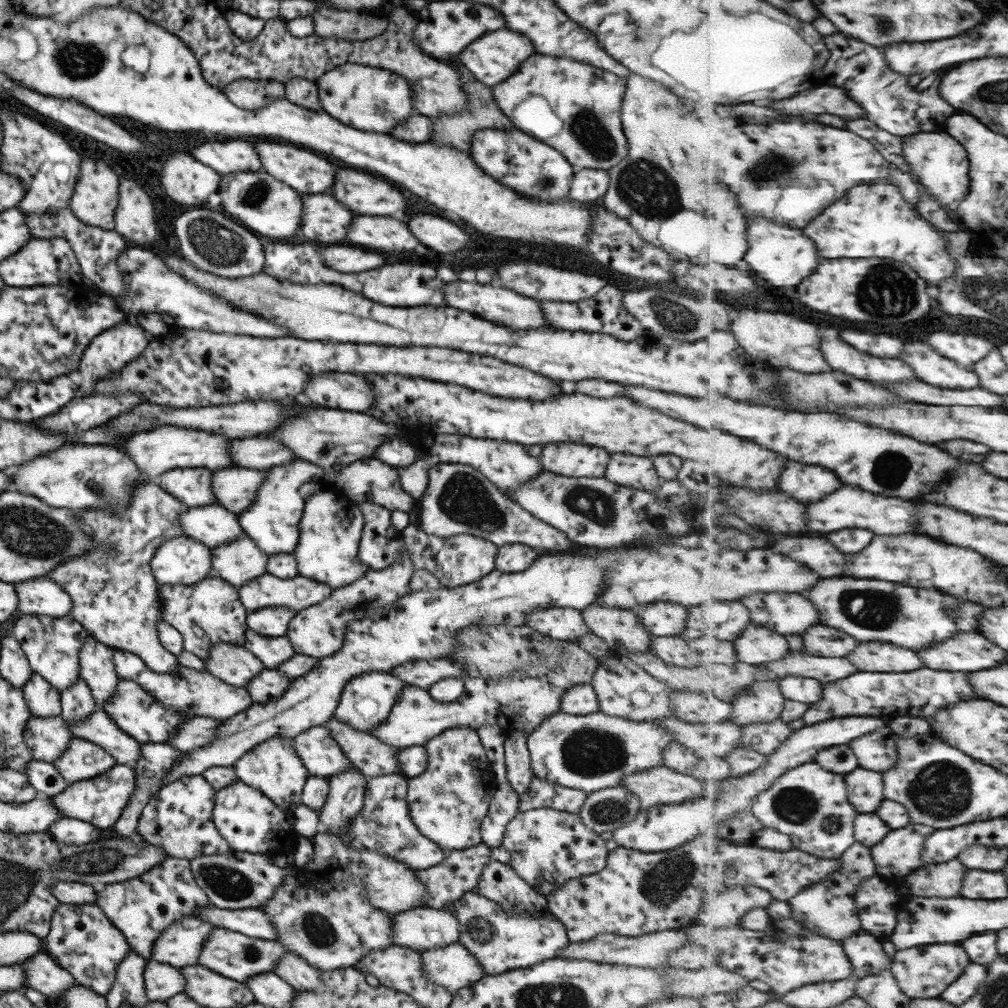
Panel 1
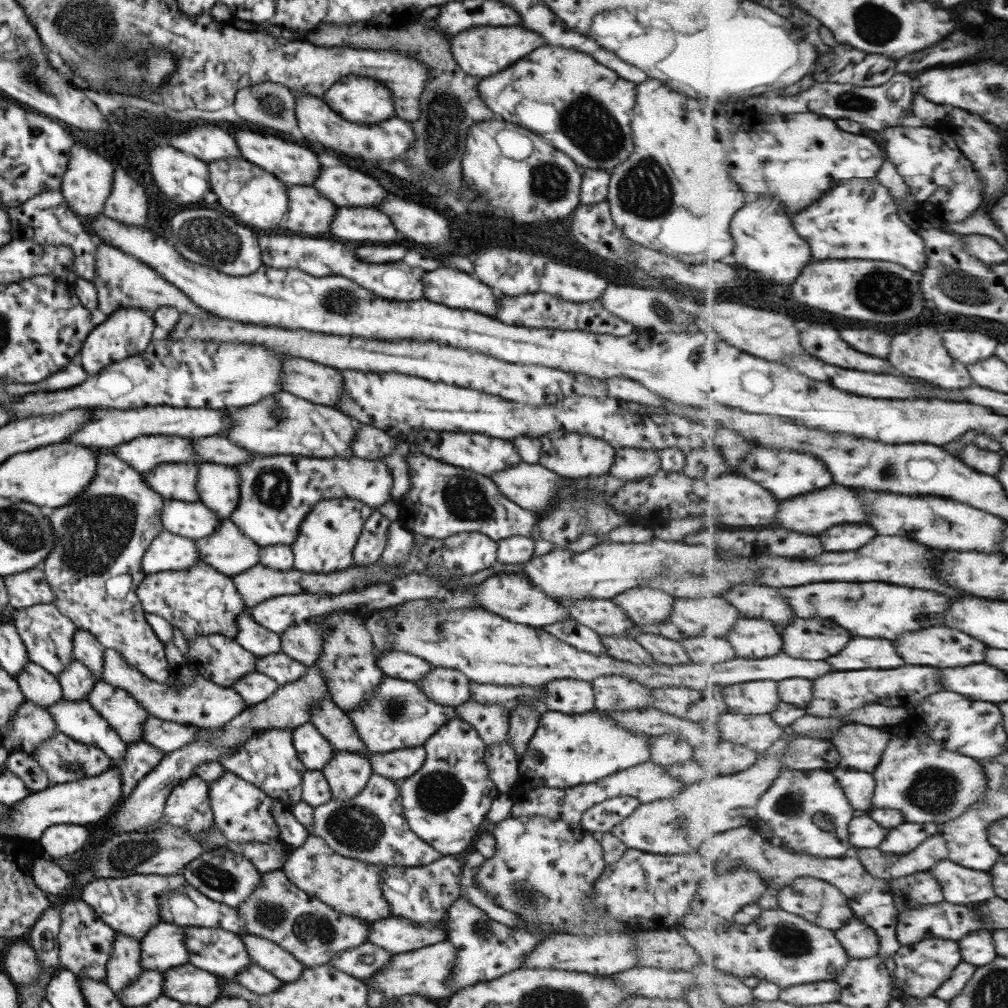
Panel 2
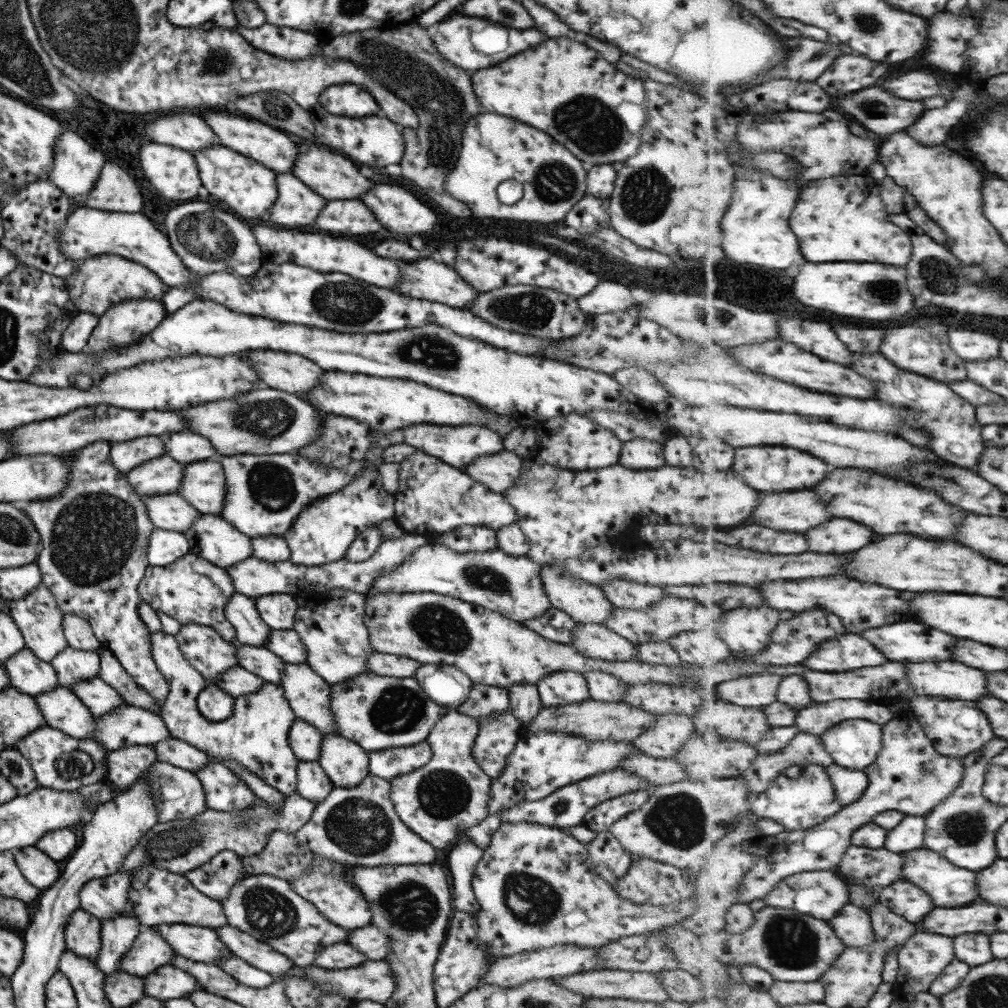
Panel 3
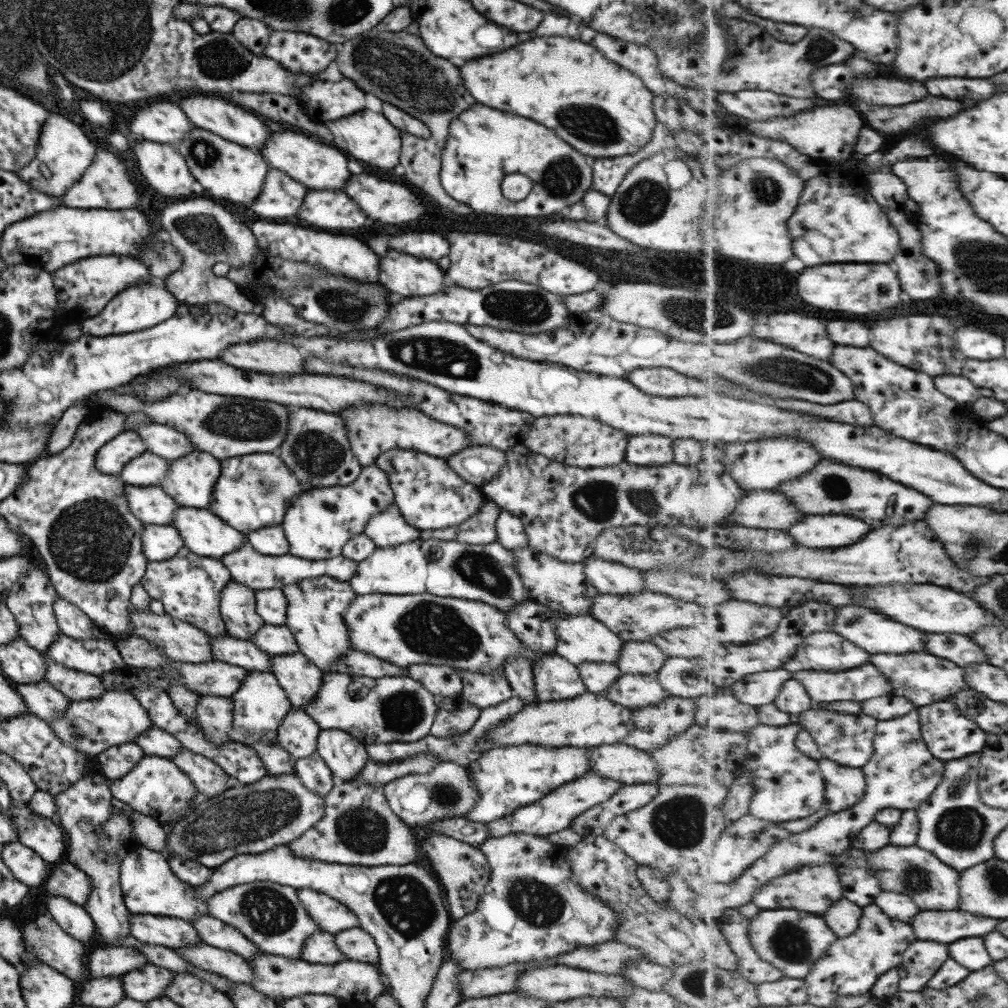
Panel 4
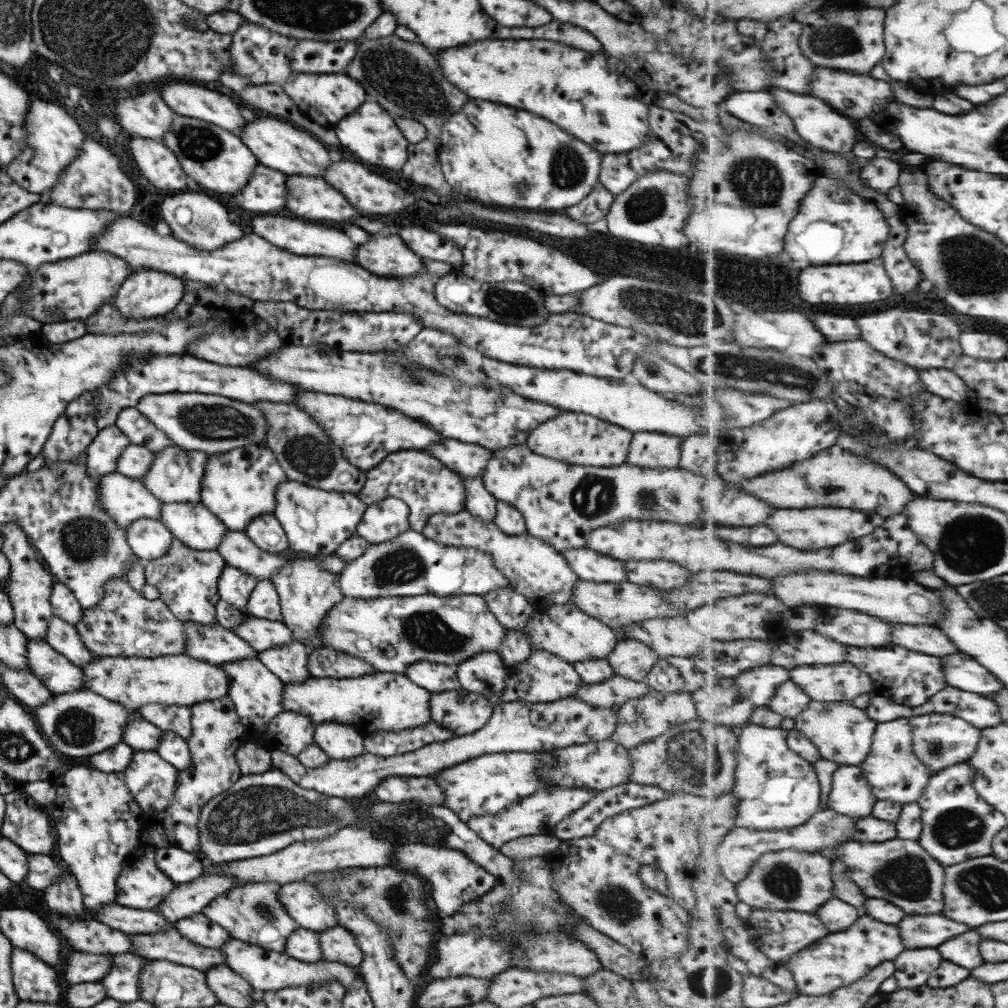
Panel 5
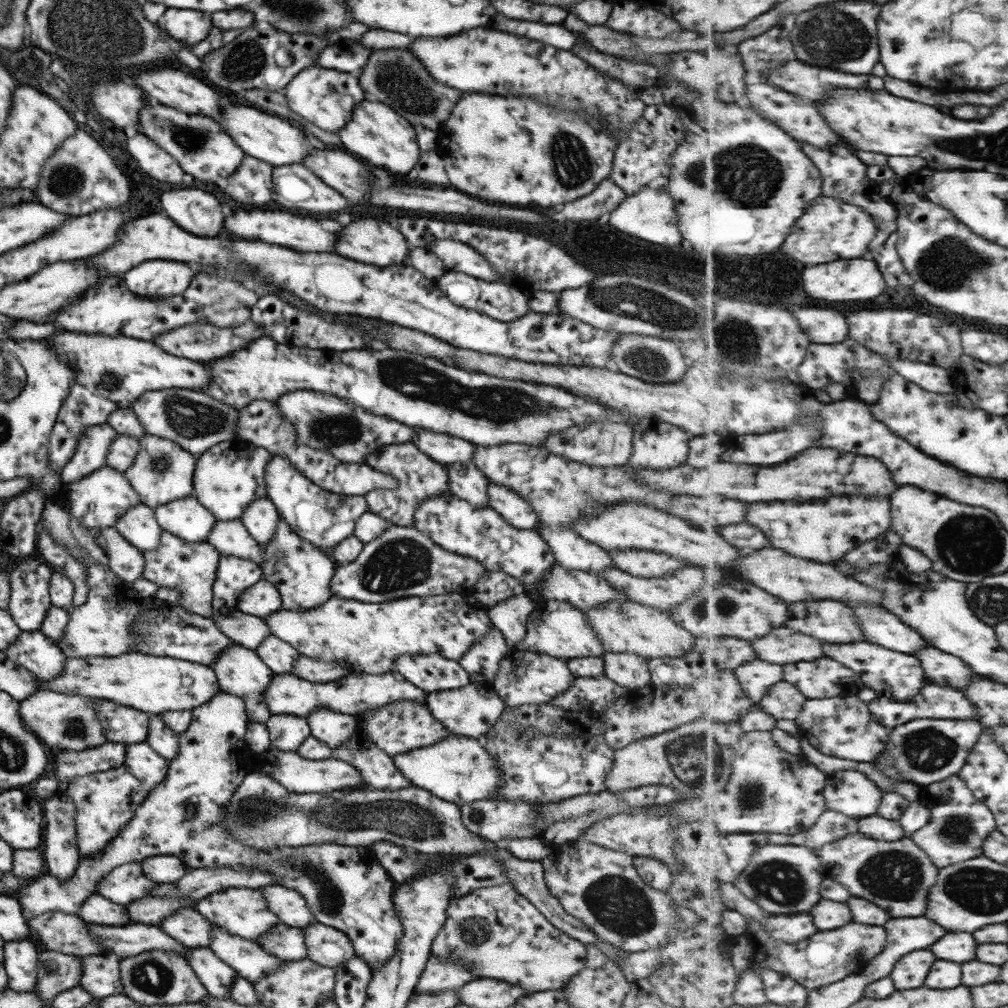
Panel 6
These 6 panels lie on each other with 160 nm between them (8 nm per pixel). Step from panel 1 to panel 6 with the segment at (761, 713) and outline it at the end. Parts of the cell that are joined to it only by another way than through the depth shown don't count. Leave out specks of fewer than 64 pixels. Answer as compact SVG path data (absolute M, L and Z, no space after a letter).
M755 659L734 671L740 689L757 704L771 690L773 684L783 680L783 666Z

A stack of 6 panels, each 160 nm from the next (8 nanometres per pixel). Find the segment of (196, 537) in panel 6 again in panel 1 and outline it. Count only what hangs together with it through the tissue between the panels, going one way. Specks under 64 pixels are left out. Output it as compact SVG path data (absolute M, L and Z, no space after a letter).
M247 536L227 544L210 547L211 569L215 576L239 588L266 573L268 555L261 552Z

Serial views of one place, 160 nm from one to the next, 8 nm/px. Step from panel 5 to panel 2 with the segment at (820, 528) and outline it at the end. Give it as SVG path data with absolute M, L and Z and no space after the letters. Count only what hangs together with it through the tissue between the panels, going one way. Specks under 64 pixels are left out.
M843 524L829 528L829 532L823 532L821 540L825 540L825 550L829 552L849 552L869 544L875 536L877 530L869 524Z

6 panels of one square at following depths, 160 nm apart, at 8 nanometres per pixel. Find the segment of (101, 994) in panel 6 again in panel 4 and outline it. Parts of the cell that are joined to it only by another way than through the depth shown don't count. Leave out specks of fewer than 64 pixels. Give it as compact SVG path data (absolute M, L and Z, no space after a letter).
M145 963L137 970L120 975L125 998L137 1002L147 1002L162 996L164 988L168 987L173 971Z

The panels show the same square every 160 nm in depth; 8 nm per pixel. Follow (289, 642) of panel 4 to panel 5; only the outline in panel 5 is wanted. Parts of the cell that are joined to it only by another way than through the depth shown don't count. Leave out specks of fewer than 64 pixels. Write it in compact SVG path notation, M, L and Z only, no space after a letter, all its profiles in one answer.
M255 617L246 618L231 631L257 653L271 647L279 647L292 640L290 630L282 621Z

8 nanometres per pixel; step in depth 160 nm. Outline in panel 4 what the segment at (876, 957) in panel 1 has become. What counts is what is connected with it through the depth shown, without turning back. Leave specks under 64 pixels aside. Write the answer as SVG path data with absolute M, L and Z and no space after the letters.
M847 898L833 904L833 907L823 915L838 938L845 938L859 930L863 916L864 908Z

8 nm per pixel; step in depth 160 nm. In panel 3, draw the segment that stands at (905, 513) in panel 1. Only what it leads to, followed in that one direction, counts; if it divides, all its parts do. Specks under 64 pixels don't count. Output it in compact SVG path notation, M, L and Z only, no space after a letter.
M815 492L767 494L753 512L753 522L789 532L805 532L821 522L831 520L829 506Z

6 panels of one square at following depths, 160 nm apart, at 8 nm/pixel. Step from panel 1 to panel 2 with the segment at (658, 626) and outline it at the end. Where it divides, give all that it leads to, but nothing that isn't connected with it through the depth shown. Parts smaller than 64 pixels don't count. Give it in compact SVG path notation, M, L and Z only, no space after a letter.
M649 586L633 587L616 594L611 601L630 618L635 625L654 625L668 618L674 598Z

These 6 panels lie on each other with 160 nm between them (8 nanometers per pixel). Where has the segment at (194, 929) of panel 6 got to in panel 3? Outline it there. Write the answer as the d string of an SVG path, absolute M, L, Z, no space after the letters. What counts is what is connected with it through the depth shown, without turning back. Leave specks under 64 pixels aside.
M225 925L217 927L214 931L225 948L228 948L228 952L274 978L281 978L285 971L294 966L289 958L238 928Z

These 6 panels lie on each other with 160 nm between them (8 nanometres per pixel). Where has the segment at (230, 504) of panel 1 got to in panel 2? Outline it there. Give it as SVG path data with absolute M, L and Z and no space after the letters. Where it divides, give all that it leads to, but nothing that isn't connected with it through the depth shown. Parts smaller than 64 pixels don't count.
M209 461L195 467L198 501L219 518L227 519L238 501L239 476L236 469Z

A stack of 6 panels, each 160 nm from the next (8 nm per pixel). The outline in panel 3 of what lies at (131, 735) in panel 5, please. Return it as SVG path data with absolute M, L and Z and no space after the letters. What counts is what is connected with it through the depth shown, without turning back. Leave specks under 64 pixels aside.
M173 737L160 740L151 747L155 751L157 761L192 773L203 770L207 764L212 762L212 759L203 751Z

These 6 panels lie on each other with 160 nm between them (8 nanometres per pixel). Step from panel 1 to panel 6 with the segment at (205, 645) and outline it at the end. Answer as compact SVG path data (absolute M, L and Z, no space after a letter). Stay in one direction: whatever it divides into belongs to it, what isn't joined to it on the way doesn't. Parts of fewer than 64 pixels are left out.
M162 530L157 548L142 553L145 559L142 577L154 582L158 587L178 590L180 599L177 604L182 609L199 616L210 617L212 615L212 584L220 555L207 542L186 543L178 536Z

